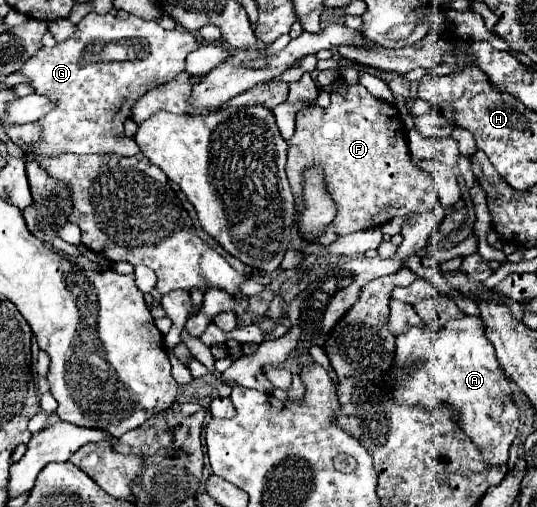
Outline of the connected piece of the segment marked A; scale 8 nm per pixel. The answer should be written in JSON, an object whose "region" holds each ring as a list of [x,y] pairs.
{"region":[[[468,316],[446,322],[438,332],[430,328],[412,326],[408,332],[396,336],[396,358],[392,370],[388,374],[388,386],[392,388],[392,396],[406,406],[424,406],[424,408],[440,408],[442,404],[450,404],[462,412],[460,426],[470,436],[474,444],[482,448],[482,456],[490,466],[506,464],[510,444],[518,432],[518,406],[512,400],[510,380],[504,370],[498,366],[494,358],[494,348],[484,336],[484,322],[480,316]]]}

